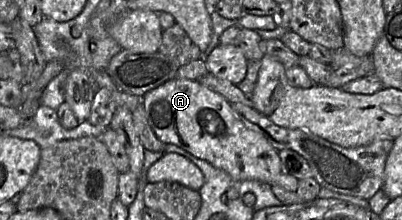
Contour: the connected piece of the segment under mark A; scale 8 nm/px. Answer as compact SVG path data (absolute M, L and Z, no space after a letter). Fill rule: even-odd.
M174 78L149 91L142 96L142 99L146 120L163 143L174 144L184 149L196 158L205 160L226 172L236 181L257 180L296 192L299 180L282 172L278 151L262 134L248 129L223 96L210 91L195 80Z

